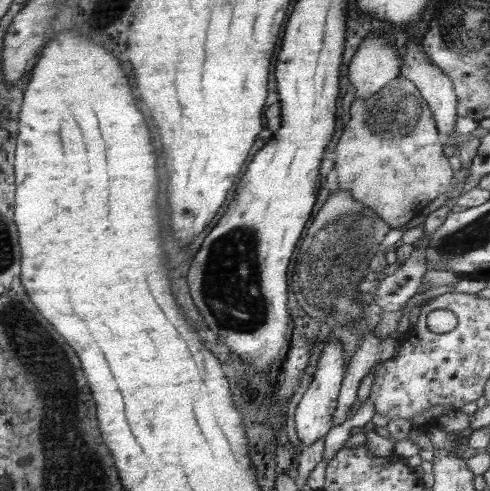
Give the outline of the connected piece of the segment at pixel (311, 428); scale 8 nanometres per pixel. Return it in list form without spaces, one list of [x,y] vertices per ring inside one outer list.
[[[329,343],[329,346],[323,350],[318,370],[314,374],[314,381],[296,408],[296,431],[306,446],[325,438],[334,427],[334,414],[338,409],[338,398],[342,382],[346,377],[345,358],[341,354],[343,346],[340,343]]]

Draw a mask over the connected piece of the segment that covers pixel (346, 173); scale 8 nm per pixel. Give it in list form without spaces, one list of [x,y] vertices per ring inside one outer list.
[[[400,75],[386,84],[378,93],[364,99],[354,99],[350,107],[350,119],[346,122],[334,158],[338,186],[347,189],[364,205],[371,207],[392,228],[401,228],[409,220],[421,214],[437,196],[451,192],[450,199],[457,199],[466,184],[466,179],[458,187],[453,185],[453,166],[449,162],[449,150],[443,144],[443,136],[427,99],[418,86]]]

